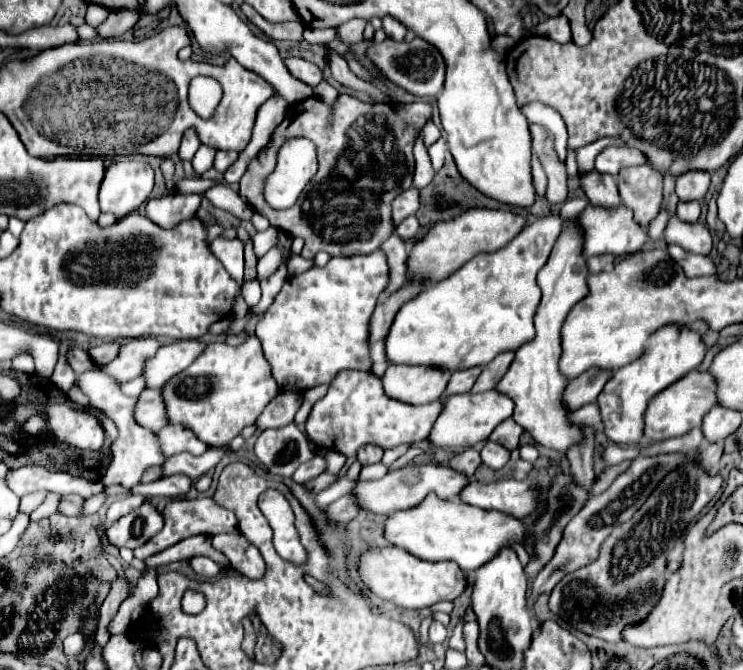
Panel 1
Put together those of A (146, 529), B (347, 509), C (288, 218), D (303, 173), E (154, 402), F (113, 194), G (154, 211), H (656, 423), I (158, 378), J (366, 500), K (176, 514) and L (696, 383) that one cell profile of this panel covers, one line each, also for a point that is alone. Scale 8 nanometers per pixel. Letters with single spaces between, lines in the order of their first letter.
A
B
C
D
E
F
G
H L
I
J
K

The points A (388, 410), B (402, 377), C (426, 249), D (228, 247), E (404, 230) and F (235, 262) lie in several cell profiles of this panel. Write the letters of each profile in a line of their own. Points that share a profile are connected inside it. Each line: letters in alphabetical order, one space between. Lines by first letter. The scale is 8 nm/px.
A
B
C
D F
E

